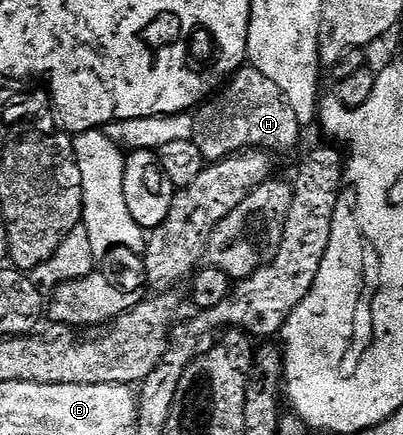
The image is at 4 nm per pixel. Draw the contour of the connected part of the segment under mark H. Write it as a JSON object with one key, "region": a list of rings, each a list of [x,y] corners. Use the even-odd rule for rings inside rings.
{"region":[[[248,64],[242,66],[236,74],[232,75],[228,85],[216,96],[210,97],[196,111],[196,114],[197,119],[193,122],[191,139],[202,152],[204,161],[209,164],[222,162],[225,158],[232,157],[233,154],[241,153],[242,150],[264,150],[266,152],[293,150],[301,138],[301,133],[303,133],[301,121],[295,116],[291,104],[287,104],[283,92],[279,92],[276,84],[272,80],[267,80],[267,76],[263,76],[263,72],[259,72],[254,66]]]}

